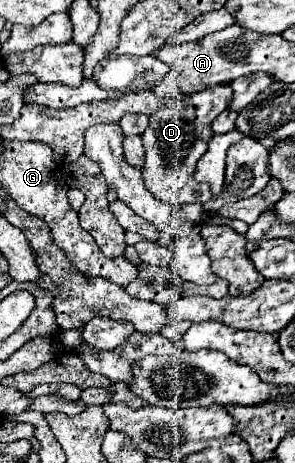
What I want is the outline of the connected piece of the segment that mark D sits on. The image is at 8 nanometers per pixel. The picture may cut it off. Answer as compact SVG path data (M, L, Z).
M230 83L214 85L210 89L202 89L202 93L186 95L186 105L180 109L162 105L162 109L150 115L150 125L142 135L146 149L142 179L146 189L156 199L172 205L182 205L182 203L206 203L212 197L208 185L202 185L194 179L194 167L196 161L206 153L210 137L214 135L210 123L227 109L231 97Z

